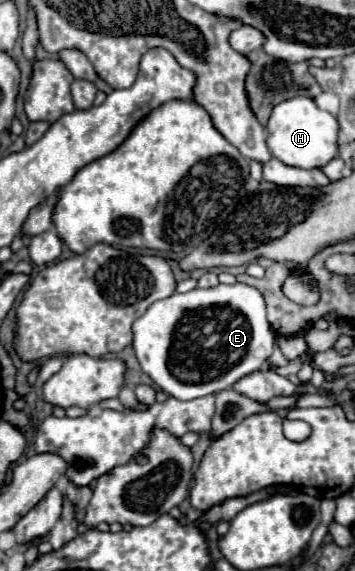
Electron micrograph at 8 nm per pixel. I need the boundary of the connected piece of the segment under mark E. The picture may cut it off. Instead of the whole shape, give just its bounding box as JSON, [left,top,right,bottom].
[133,284,275,400]

